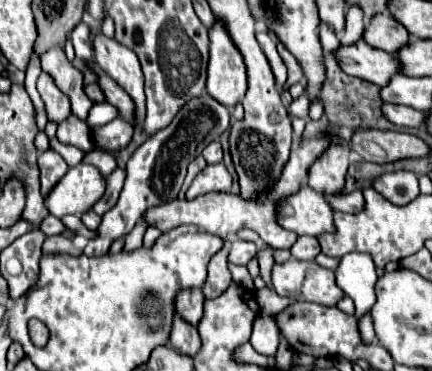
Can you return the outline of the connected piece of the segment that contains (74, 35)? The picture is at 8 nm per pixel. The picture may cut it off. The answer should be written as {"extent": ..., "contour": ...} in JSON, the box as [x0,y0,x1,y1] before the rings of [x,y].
{"extent":[71,22,91,60],"contour":[[[79,22],[77,28],[71,30],[71,44],[75,48],[75,56],[81,60],[91,60],[91,38],[89,38],[89,26],[85,22]]]}

